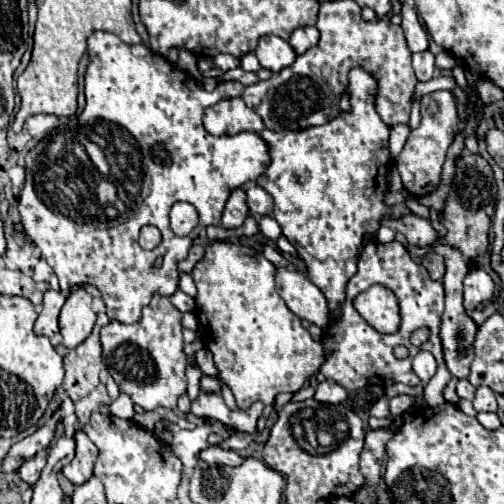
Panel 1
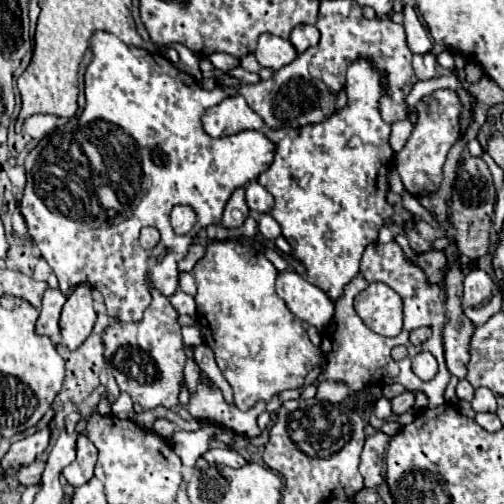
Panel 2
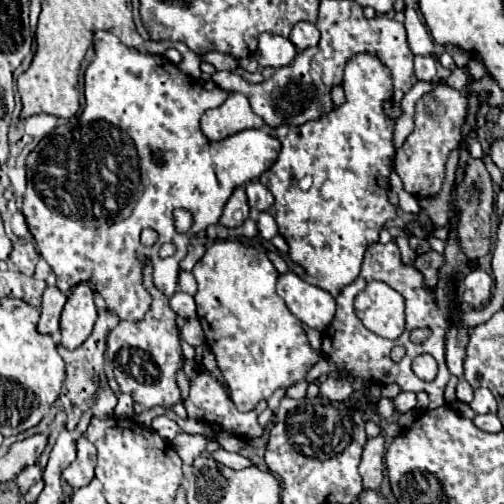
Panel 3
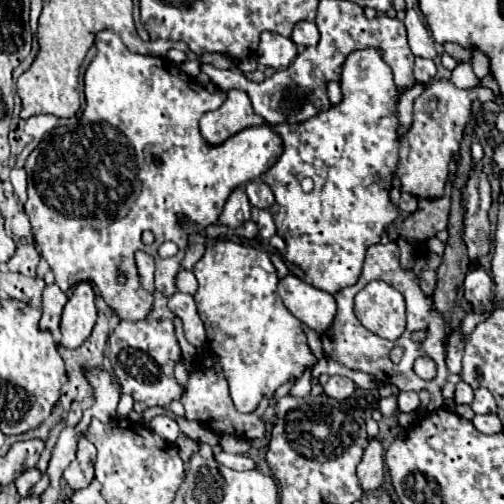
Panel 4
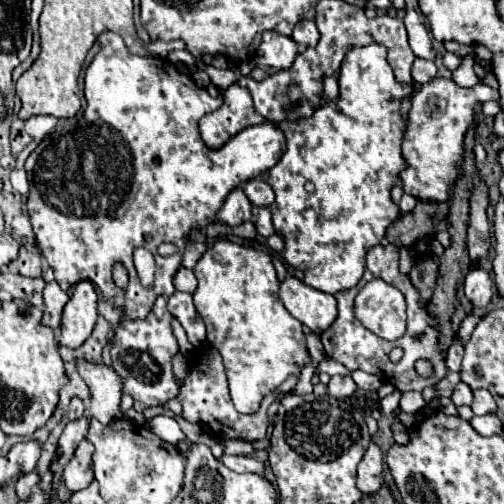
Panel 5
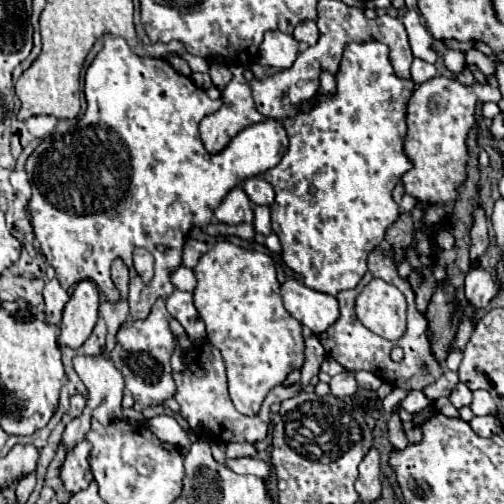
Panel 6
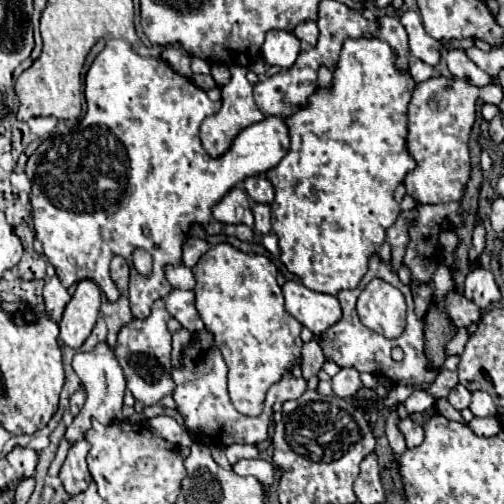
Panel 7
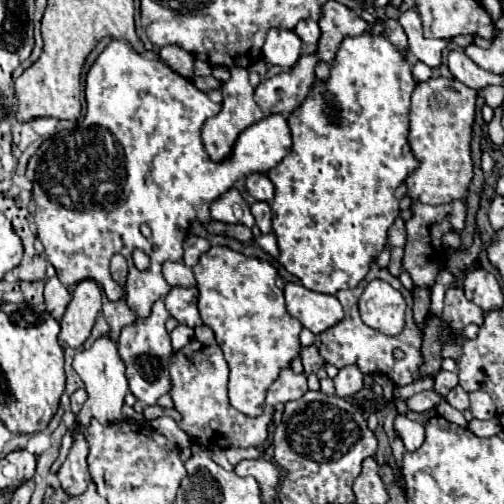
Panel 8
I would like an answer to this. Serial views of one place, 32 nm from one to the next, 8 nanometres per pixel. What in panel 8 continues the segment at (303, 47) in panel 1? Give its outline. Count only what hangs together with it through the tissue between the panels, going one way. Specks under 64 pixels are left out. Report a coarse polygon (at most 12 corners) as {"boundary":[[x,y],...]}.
{"boundary":[[302,20],[294,32],[306,44],[318,44],[320,26]]}

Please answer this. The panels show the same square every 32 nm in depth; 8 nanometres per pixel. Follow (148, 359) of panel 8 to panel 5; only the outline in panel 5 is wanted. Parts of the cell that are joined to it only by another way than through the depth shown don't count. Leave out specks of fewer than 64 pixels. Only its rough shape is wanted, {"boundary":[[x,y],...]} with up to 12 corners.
{"boundary":[[158,296],[122,320],[110,350],[124,392],[146,406],[178,394],[178,344]]}

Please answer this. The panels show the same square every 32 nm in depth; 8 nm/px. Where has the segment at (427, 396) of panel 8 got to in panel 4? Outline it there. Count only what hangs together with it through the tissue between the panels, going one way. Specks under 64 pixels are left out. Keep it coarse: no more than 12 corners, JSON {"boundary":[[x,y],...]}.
{"boundary":[[416,392],[398,394],[398,410],[414,412],[420,408]]}

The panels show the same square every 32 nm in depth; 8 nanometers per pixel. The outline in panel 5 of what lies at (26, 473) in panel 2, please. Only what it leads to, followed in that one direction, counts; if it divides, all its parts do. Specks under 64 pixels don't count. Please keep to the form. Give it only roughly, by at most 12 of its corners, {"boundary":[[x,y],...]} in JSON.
{"boundary":[[38,472],[24,474],[16,482],[20,500],[28,500],[38,484]]}

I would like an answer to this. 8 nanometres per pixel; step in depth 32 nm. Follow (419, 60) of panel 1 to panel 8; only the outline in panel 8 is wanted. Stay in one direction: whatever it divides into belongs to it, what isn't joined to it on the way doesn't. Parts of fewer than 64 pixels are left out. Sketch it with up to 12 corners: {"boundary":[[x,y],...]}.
{"boundary":[[414,62],[412,74],[416,82],[432,78],[432,70],[422,62]]}

